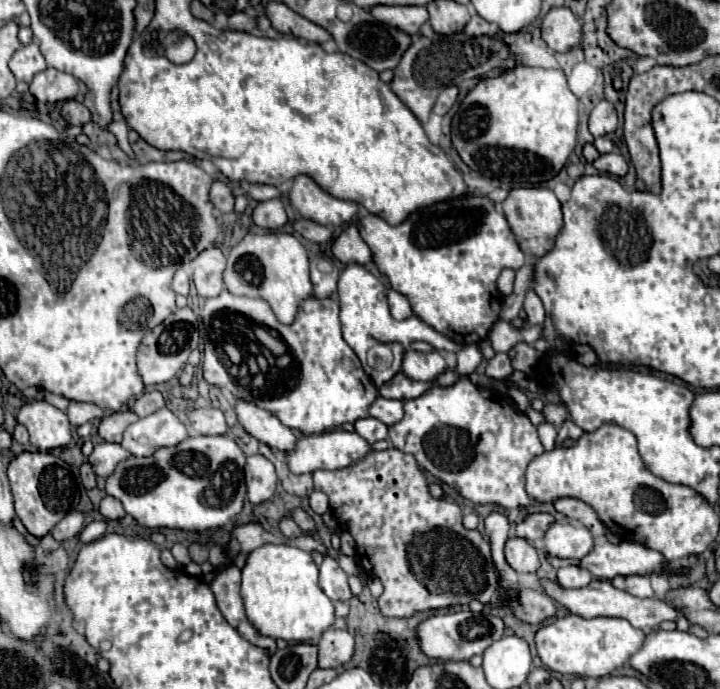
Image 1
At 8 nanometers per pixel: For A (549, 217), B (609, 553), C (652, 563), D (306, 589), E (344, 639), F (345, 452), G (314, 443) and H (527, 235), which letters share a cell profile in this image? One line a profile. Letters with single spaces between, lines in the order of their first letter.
A H
B C
D
E
F G

